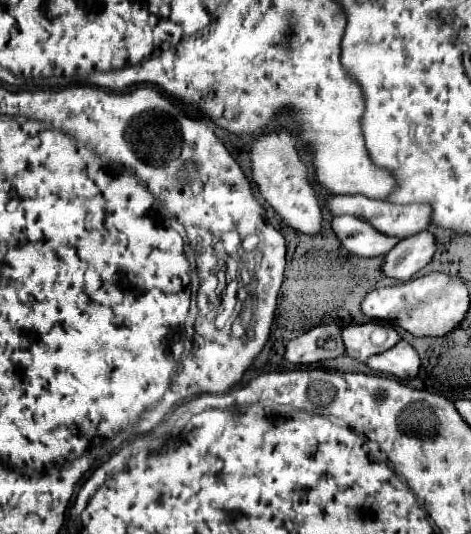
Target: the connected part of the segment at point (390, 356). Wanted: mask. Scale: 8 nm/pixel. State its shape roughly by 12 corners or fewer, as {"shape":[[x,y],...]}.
{"shape":[[402,339],[366,361],[374,373],[414,379],[420,359]]}

